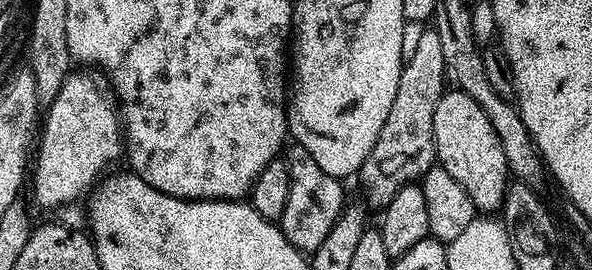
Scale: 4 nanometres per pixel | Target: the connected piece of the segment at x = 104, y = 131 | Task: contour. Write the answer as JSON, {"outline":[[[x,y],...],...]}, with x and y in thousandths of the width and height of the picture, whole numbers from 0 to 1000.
{"outline":[[[160,263],[133,267],[140,270],[115,270],[113,304],[106,311],[103,337],[96,337],[86,385],[78,393],[76,430],[69,448],[63,563],[56,581],[56,648],[59,633],[59,744],[73,774],[93,774],[98,759],[113,759],[118,744],[130,741],[132,730],[145,733],[155,711],[164,659],[176,637],[172,626],[186,596],[204,581],[204,419],[198,400],[198,363],[179,281]]]}

